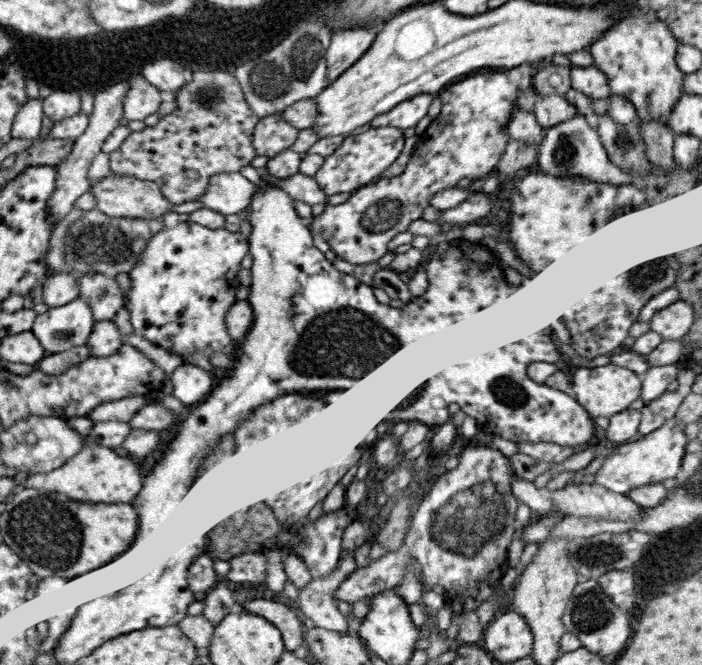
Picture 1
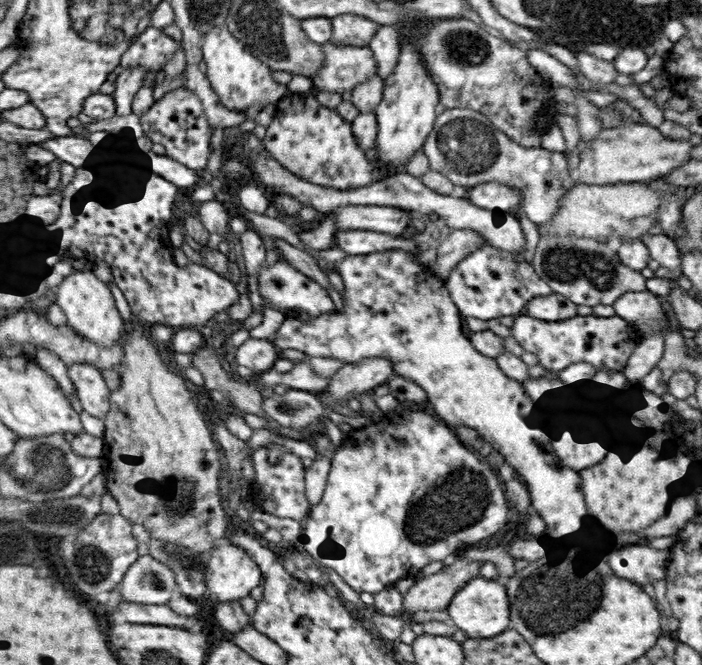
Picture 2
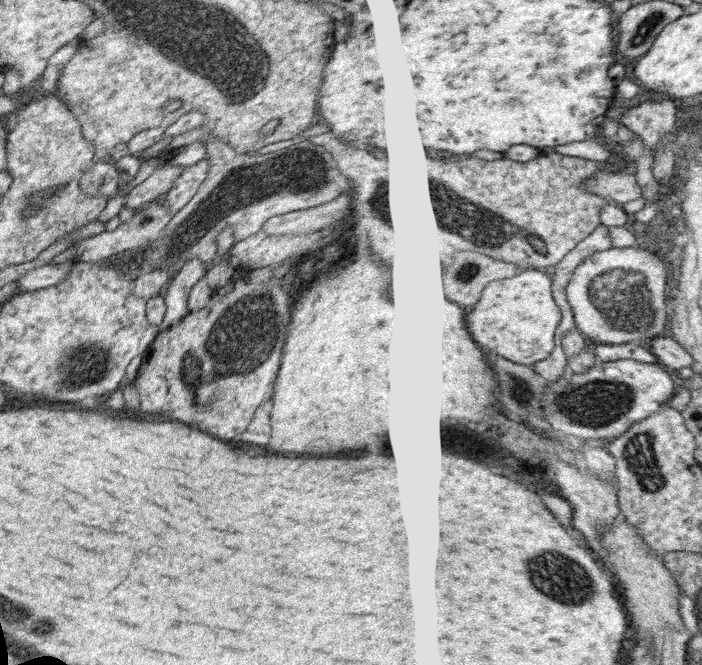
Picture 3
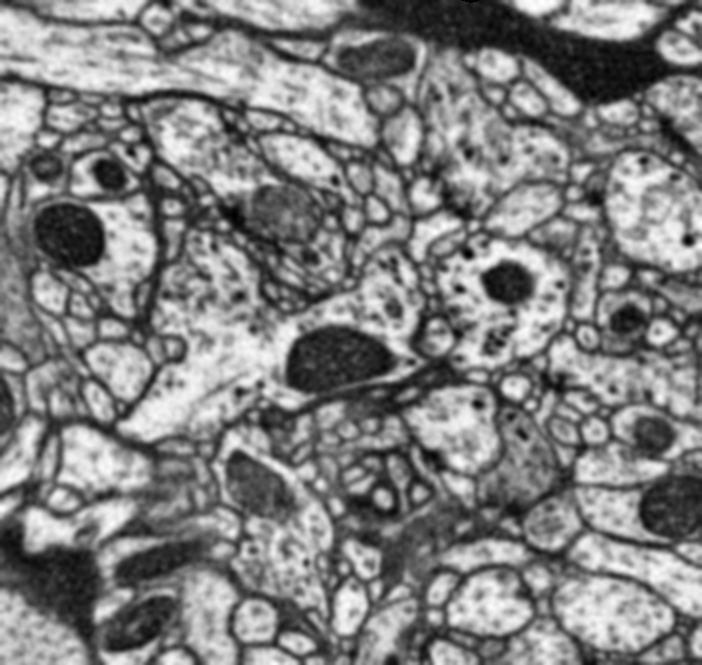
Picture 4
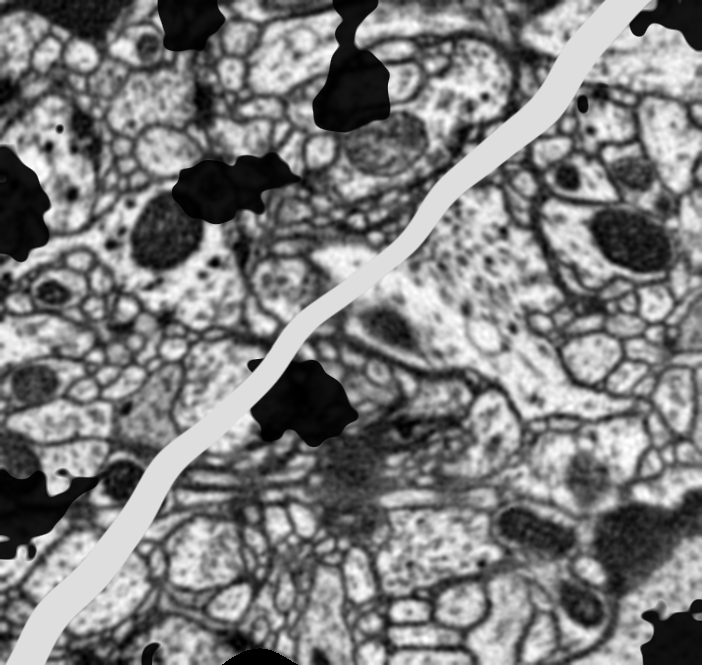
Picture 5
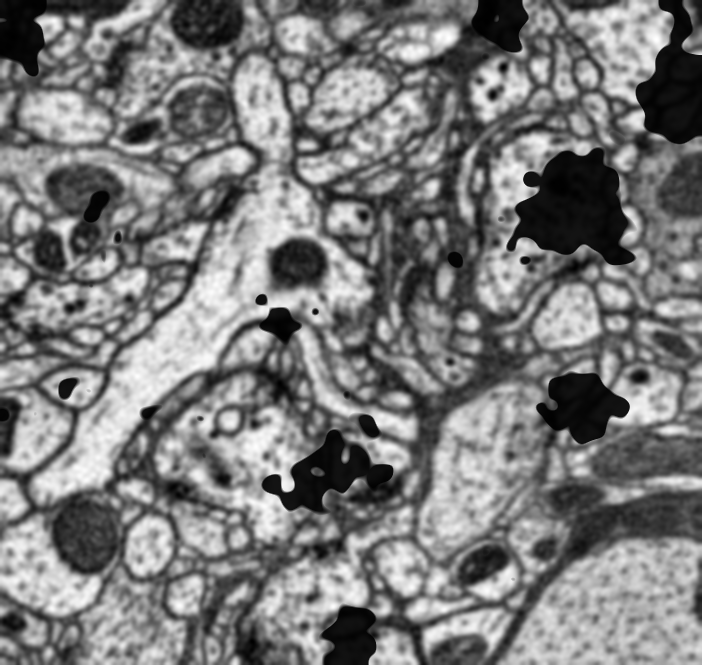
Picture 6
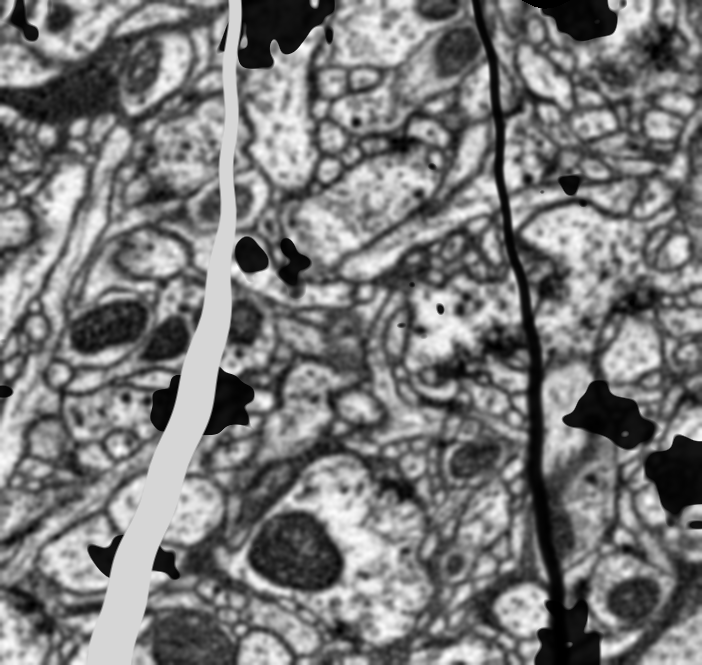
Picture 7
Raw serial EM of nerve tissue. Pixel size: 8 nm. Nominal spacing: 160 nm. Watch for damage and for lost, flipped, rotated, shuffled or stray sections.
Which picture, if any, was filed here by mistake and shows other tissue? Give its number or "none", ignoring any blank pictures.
3

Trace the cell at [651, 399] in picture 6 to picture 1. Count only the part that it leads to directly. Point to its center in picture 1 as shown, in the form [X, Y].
[655, 457]

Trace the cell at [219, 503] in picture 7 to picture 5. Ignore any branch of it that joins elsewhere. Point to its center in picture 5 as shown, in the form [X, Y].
[60, 420]

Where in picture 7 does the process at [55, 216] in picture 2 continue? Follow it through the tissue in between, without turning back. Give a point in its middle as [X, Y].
[677, 250]

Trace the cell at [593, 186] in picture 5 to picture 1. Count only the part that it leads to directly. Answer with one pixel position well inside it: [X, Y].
[571, 149]

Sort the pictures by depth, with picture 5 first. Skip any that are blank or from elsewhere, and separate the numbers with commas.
5, 4, 1, 6, 2, 7

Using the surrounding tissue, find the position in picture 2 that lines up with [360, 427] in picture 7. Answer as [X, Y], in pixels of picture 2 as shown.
[388, 369]

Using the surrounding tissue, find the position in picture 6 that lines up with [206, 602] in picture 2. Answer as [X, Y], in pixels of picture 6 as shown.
[422, 587]

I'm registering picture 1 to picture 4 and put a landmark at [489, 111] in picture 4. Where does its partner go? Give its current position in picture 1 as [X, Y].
[177, 127]

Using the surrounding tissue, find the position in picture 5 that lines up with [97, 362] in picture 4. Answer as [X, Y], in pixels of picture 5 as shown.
[620, 346]

